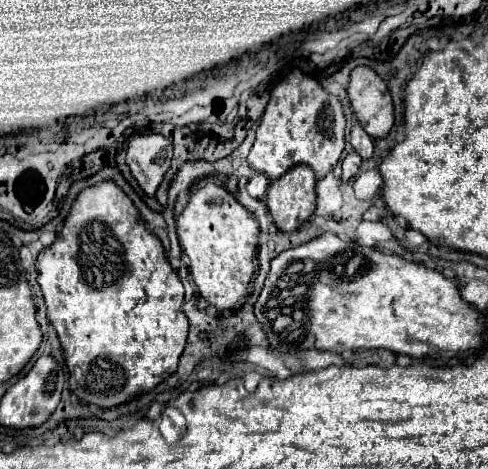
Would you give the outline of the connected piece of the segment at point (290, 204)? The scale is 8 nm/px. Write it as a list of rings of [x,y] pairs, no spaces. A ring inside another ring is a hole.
[[[297,165],[269,185],[265,203],[279,231],[295,231],[313,215],[317,205],[315,181],[309,167]]]

